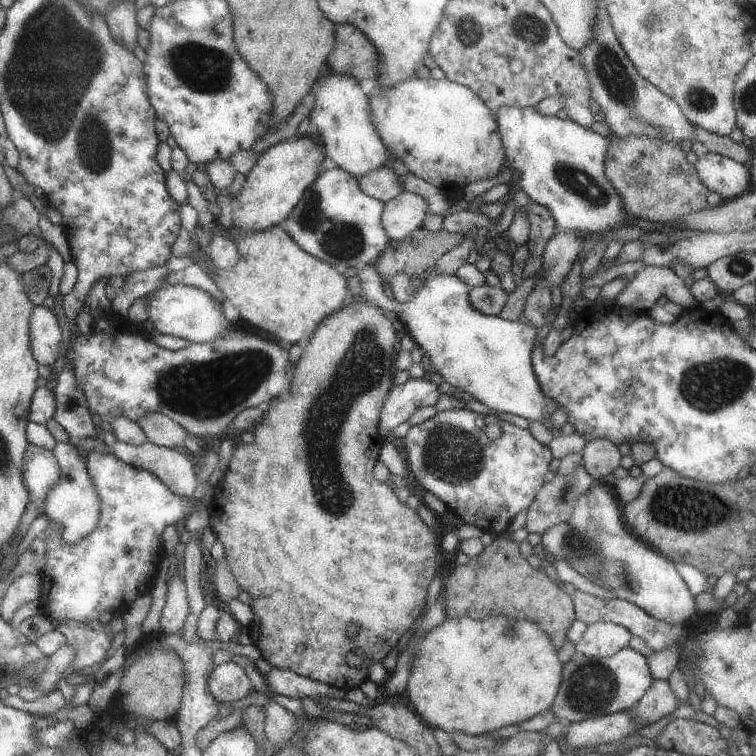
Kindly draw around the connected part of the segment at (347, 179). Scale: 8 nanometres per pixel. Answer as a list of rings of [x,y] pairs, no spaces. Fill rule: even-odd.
[[[337,167],[320,172],[289,216],[278,225],[307,254],[329,264],[356,268],[373,263],[389,240],[380,225],[383,205],[377,199],[363,194],[357,179]]]

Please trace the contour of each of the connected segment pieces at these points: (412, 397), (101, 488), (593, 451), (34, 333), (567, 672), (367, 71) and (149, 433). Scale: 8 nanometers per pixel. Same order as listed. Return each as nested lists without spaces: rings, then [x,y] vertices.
[[[421,377],[408,379],[400,385],[392,385],[383,399],[377,432],[383,441],[391,430],[405,422],[419,408],[433,406],[440,394],[435,384]]]
[[[87,451],[84,452],[85,464],[88,475],[92,478],[92,483],[97,489],[98,497],[100,498],[100,509],[99,516],[94,526],[94,529],[85,535],[79,542],[67,544],[61,538],[61,525],[58,523],[48,523],[47,528],[45,528],[44,533],[41,535],[45,541],[45,556],[42,569],[39,572],[40,575],[40,596],[43,603],[42,614],[47,615],[54,624],[63,624],[65,621],[92,621],[98,620],[99,614],[101,612],[110,612],[112,616],[117,617],[121,615],[126,608],[135,600],[138,596],[146,594],[149,592],[150,588],[153,586],[154,579],[157,574],[157,565],[164,555],[162,545],[160,544],[160,534],[163,529],[168,524],[176,525],[179,521],[185,521],[192,512],[199,512],[208,510],[208,507],[200,504],[199,501],[195,499],[190,499],[187,497],[182,497],[181,495],[173,494],[170,490],[165,488],[165,485],[149,471],[125,464],[124,462],[118,461],[113,455],[109,453],[98,453],[97,451]]]
[[[604,438],[587,441],[579,454],[585,472],[592,480],[599,482],[610,479],[611,473],[619,466],[622,457],[617,446]]]
[[[35,305],[28,320],[29,350],[38,365],[55,369],[60,362],[59,342],[61,330],[56,315],[51,308]]]
[[[628,646],[605,658],[594,658],[585,655],[577,658],[577,660],[570,658],[569,661],[562,664],[558,691],[549,710],[555,715],[556,721],[563,723],[574,723],[599,715],[628,711],[643,696],[653,679],[648,669],[647,659]]]
[[[337,23],[333,50],[327,55],[325,66],[334,73],[350,76],[360,83],[377,71],[378,54],[371,42],[354,26]]]
[[[149,413],[136,423],[146,436],[146,442],[157,446],[183,450],[183,440],[193,438],[184,428],[161,413]]]

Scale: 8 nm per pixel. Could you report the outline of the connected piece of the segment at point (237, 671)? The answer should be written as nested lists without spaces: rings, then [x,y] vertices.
[[[233,661],[213,666],[208,672],[207,682],[208,693],[219,702],[235,702],[253,692],[249,678]]]

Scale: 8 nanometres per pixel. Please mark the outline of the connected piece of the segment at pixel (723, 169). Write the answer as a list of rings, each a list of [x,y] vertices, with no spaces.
[[[698,152],[698,159],[692,165],[707,190],[717,192],[721,201],[736,197],[750,188],[749,168],[727,156]]]

